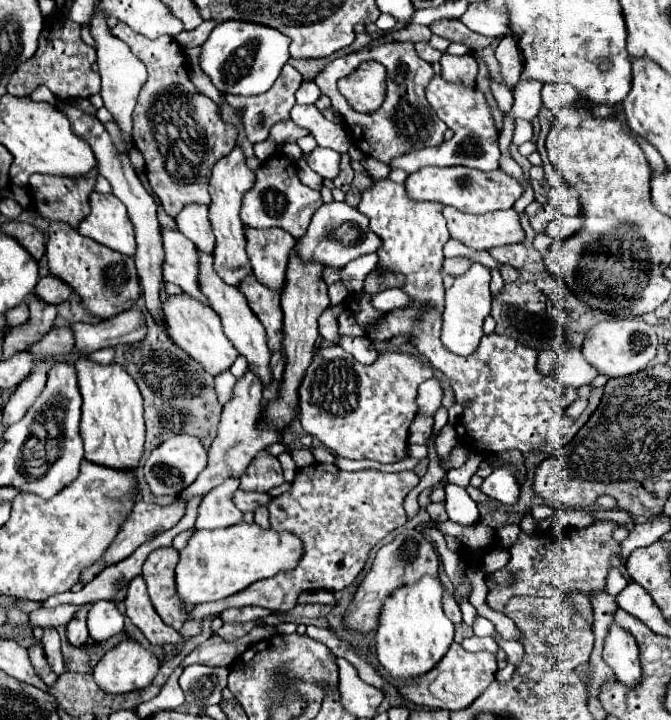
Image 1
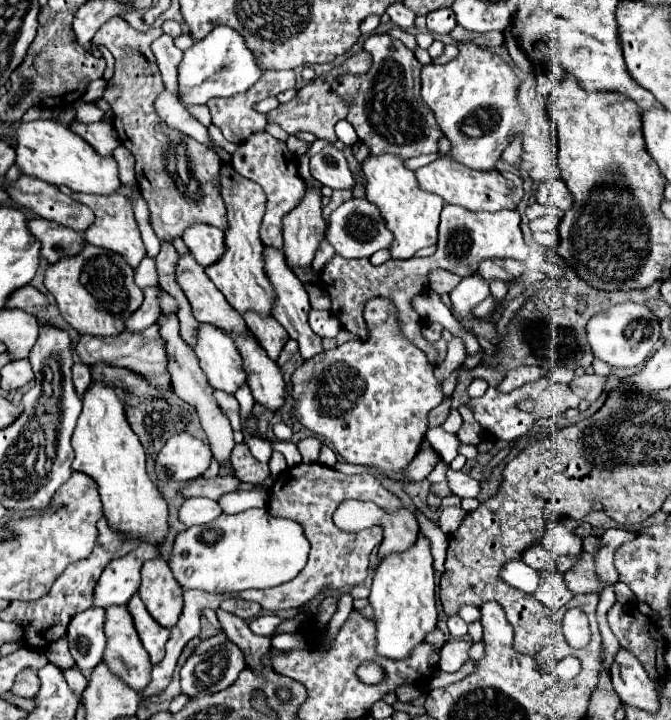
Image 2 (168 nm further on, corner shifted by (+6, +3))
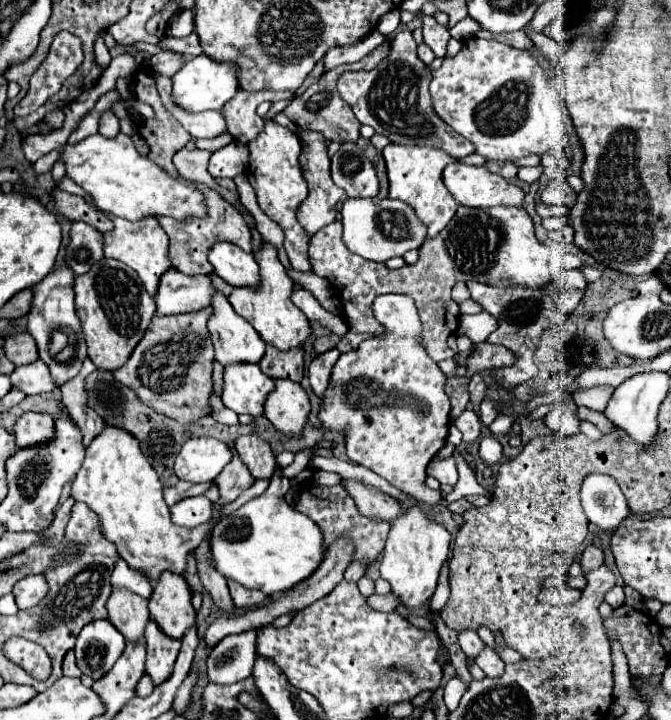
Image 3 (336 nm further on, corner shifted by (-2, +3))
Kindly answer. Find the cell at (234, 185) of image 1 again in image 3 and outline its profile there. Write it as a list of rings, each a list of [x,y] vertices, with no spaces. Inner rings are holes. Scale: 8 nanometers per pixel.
[[[263,243],[261,251],[255,253],[255,259],[261,267],[261,287],[259,289],[233,289],[233,293],[229,295],[229,301],[233,305],[233,309],[255,327],[255,331],[259,333],[259,337],[267,343],[277,347],[279,351],[289,351],[289,349],[303,349],[313,333],[309,319],[291,303],[291,289],[293,289],[293,281],[287,275],[285,267],[281,265],[281,261],[277,259],[277,249],[269,243]]]

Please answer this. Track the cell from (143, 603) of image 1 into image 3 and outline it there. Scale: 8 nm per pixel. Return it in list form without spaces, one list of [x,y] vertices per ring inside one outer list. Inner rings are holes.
[[[147,623],[145,629],[147,639],[147,675],[153,679],[155,685],[161,685],[171,677],[177,653],[181,643],[177,639],[171,639],[155,627],[155,623]]]

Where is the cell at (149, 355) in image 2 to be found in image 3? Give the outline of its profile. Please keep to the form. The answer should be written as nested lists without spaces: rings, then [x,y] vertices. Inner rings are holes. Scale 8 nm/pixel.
[[[213,309],[183,315],[155,315],[145,337],[135,347],[131,361],[115,371],[115,379],[133,389],[141,403],[151,407],[159,415],[179,421],[181,425],[193,425],[201,417],[211,415],[209,397],[213,393],[213,361],[215,351],[207,321]]]

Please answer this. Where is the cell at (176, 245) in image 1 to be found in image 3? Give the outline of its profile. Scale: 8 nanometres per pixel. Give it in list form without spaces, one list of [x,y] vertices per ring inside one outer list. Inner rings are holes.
[[[215,293],[213,317],[209,319],[209,331],[215,345],[215,359],[223,365],[235,363],[259,363],[265,355],[265,343],[259,333],[241,319],[223,293]]]

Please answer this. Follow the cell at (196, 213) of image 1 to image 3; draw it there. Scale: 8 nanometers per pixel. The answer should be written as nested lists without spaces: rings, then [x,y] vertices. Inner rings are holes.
[[[215,243],[215,247],[209,251],[209,259],[215,267],[215,275],[229,285],[259,289],[259,265],[251,253],[239,251],[239,247],[233,243]]]

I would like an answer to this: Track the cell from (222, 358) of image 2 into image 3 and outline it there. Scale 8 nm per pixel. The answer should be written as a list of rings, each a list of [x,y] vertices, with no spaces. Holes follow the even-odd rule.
[[[239,365],[239,367],[227,367],[225,369],[225,391],[223,391],[223,405],[233,409],[235,413],[245,413],[251,417],[263,417],[263,405],[267,401],[267,395],[275,389],[275,381],[263,371],[259,371],[259,365]]]

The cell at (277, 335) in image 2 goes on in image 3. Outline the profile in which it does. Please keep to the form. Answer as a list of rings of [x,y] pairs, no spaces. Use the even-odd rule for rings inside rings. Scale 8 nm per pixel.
[[[267,347],[267,355],[263,363],[259,363],[261,371],[271,379],[289,379],[295,383],[303,381],[303,351],[275,351],[275,347]]]

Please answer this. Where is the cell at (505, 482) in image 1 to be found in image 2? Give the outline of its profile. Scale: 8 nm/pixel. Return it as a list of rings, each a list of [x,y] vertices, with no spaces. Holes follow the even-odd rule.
[[[447,471],[447,481],[449,481],[449,489],[459,495],[459,497],[479,497],[481,493],[481,481],[461,473],[461,471]]]

